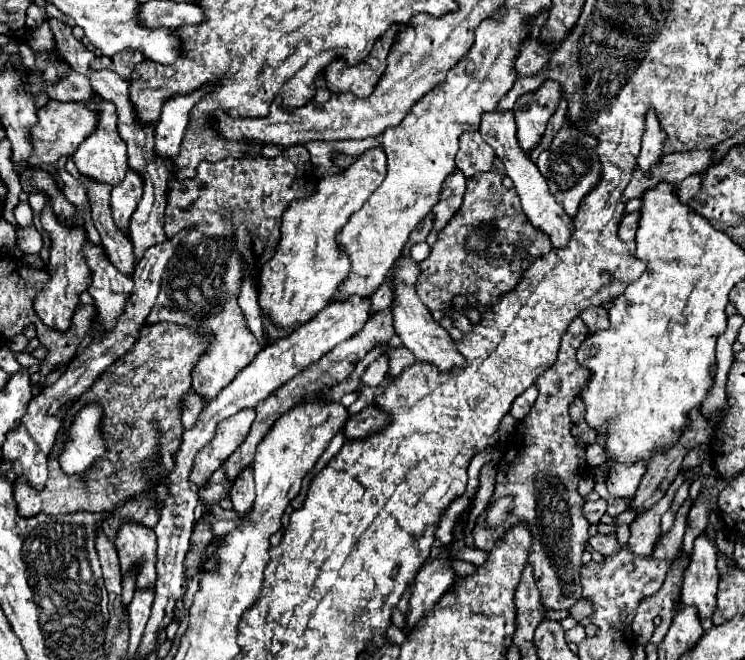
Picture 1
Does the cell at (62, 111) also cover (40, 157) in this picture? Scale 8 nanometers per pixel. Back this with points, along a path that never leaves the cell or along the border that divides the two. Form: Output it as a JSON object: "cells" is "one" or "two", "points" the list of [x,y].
{"cells":"one","points":[[65,142],[45,157]]}

